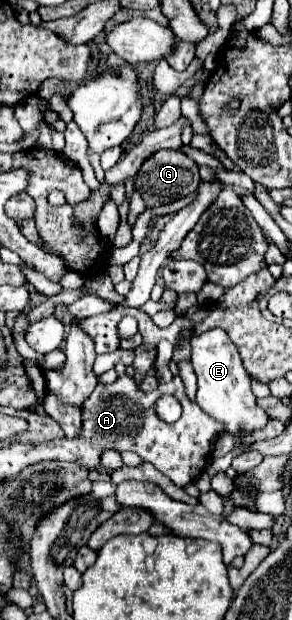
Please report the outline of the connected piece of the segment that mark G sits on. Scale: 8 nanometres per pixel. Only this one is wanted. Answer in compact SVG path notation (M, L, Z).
M159 150L143 162L141 170L135 176L135 190L141 192L147 208L157 208L193 194L199 182L199 166L189 156L185 156L181 150Z

